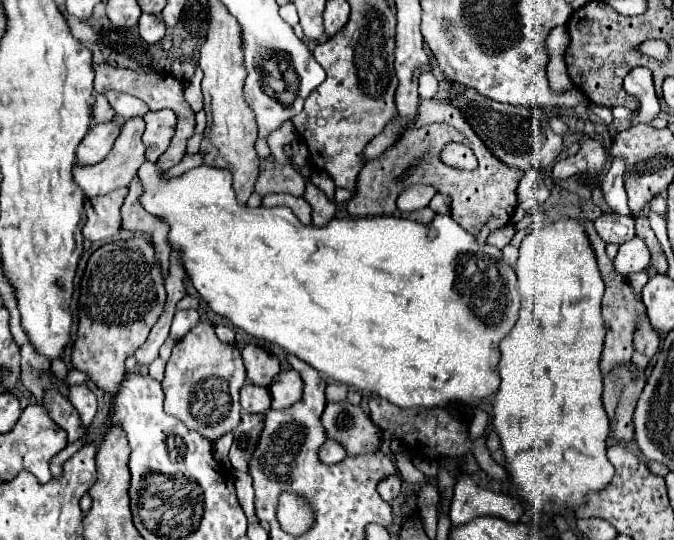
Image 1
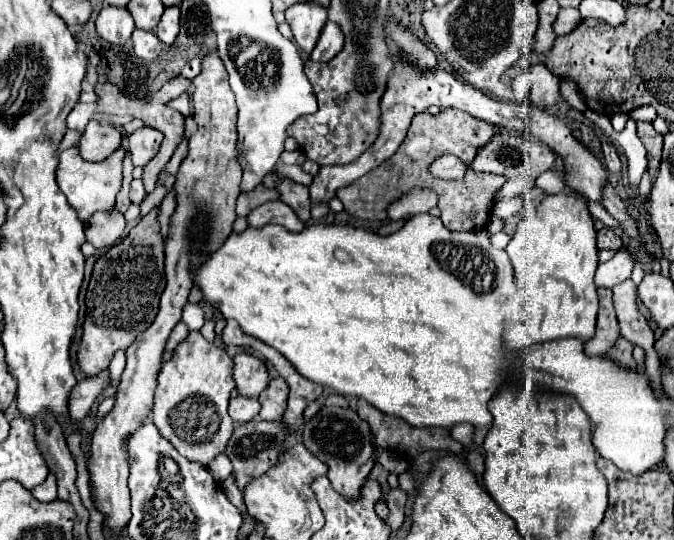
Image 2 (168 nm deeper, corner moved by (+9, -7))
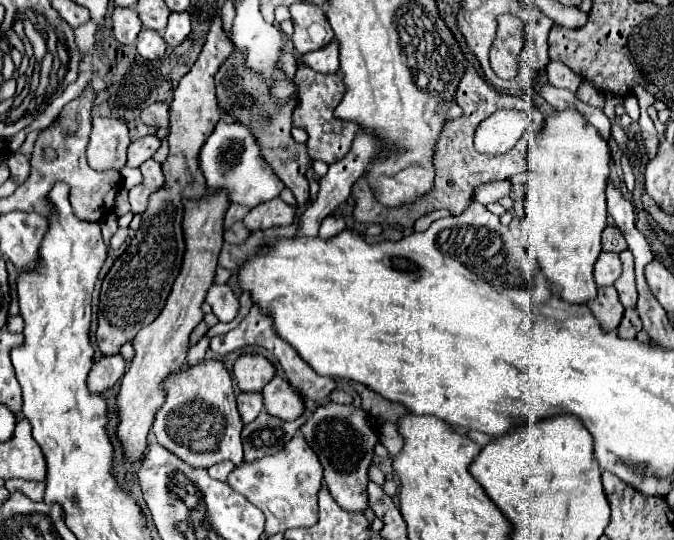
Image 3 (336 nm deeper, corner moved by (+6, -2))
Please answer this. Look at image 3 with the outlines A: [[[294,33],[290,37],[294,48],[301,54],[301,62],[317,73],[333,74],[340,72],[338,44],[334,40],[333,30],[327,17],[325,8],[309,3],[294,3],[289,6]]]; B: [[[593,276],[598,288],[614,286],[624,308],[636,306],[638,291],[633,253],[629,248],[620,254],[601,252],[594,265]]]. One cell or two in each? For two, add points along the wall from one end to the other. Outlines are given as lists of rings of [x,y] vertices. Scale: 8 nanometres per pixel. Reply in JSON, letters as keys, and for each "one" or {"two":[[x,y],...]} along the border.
{"A":{"two":[[334,40],[321,48],[311,50],[301,56]]},"B":{"two":[[619,254],[621,272],[614,281],[614,285]]}}

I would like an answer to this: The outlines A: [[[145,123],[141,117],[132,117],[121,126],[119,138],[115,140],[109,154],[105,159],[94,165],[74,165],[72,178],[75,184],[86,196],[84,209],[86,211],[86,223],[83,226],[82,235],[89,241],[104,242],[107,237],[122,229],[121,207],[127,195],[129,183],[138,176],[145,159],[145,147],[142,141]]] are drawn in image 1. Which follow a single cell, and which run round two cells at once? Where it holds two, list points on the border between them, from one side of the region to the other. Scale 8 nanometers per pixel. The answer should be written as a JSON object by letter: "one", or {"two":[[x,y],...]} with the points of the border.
{"A":{"two":[[126,188],[121,187],[111,190],[106,194],[86,198]]}}

